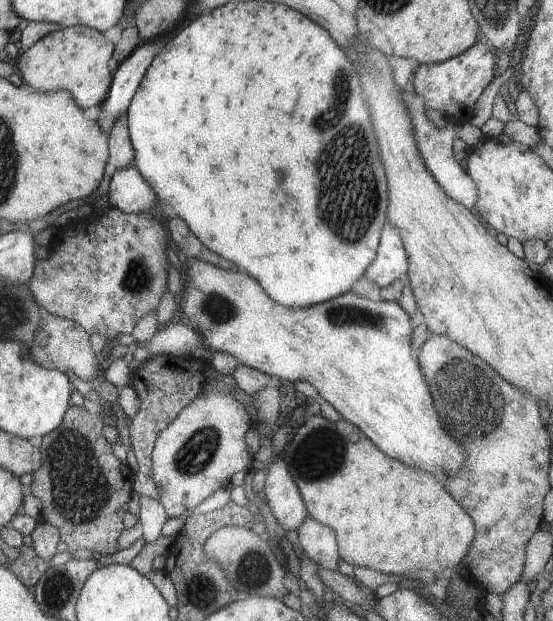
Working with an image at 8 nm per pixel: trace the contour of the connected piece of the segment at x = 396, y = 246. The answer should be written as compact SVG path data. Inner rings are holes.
M387 223L383 227L381 245L378 247L375 259L365 270L364 276L377 283L380 288L384 288L395 280L405 277L408 265L408 255L399 230Z

